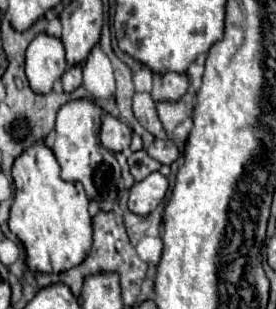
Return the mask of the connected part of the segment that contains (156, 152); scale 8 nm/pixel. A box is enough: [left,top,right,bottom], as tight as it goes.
[147,139,179,165]

